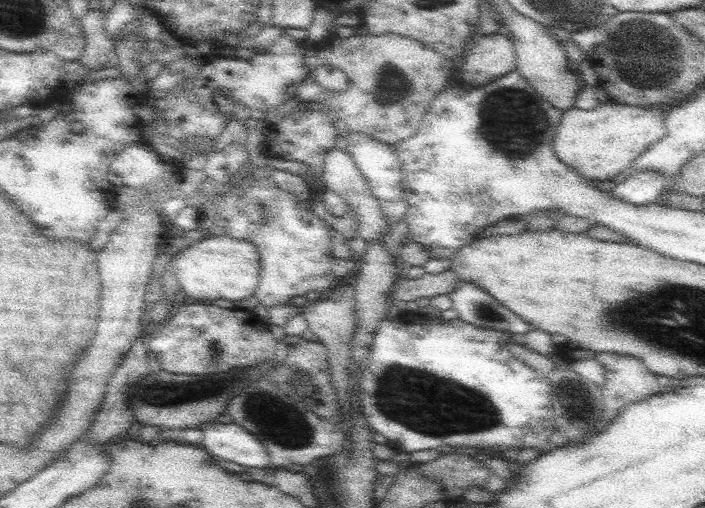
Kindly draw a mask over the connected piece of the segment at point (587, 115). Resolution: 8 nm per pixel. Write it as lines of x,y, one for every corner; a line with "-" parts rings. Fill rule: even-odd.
608,102
602,106
582,110
574,107
563,111
561,123
558,125
558,134
554,137
554,150
558,158
572,167
576,172
590,180
610,180
618,172
624,172
632,163
663,136
666,136
665,118
667,113
660,108
635,107
629,104

